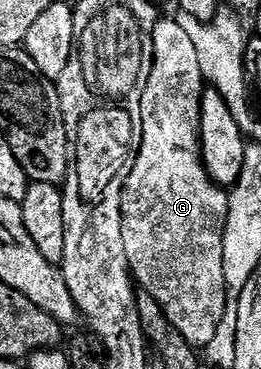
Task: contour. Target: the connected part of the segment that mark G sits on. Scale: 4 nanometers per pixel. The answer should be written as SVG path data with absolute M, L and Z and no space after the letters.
M175 17L164 18L152 27L156 34L156 82L164 82L168 90L188 90L188 122L192 122L192 150L184 146L184 130L176 130L180 114L184 114L184 98L156 98L160 90L152 90L148 82L148 94L144 94L144 154L134 154L132 167L128 170L128 179L124 182L124 191L120 194L118 219L122 232L124 255L129 271L137 283L147 290L159 306L163 306L164 315L172 321L172 328L182 335L194 348L205 348L214 340L218 326L226 308L227 286L223 276L223 234L226 228L228 197L204 168L204 159L200 148L200 99L206 90L206 79L198 64L198 54L190 36L181 28Z

